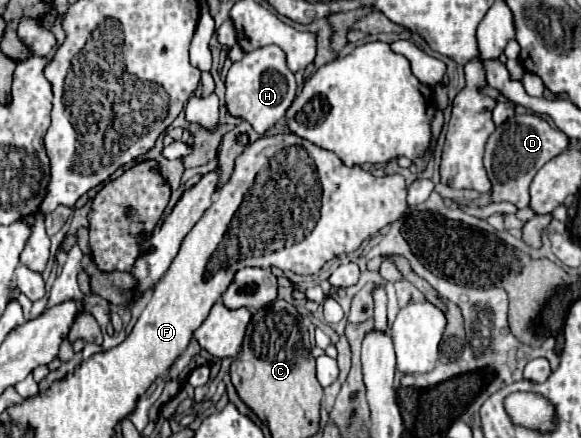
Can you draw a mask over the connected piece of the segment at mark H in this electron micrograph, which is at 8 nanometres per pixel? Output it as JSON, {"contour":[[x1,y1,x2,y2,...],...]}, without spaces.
{"contour":[[263,46,253,52,247,52,243,60,233,62,229,68,227,80,227,110,231,116,247,120,255,132,263,134,275,122,279,122,285,110,295,98,295,74,287,68,285,52,279,46]]}

